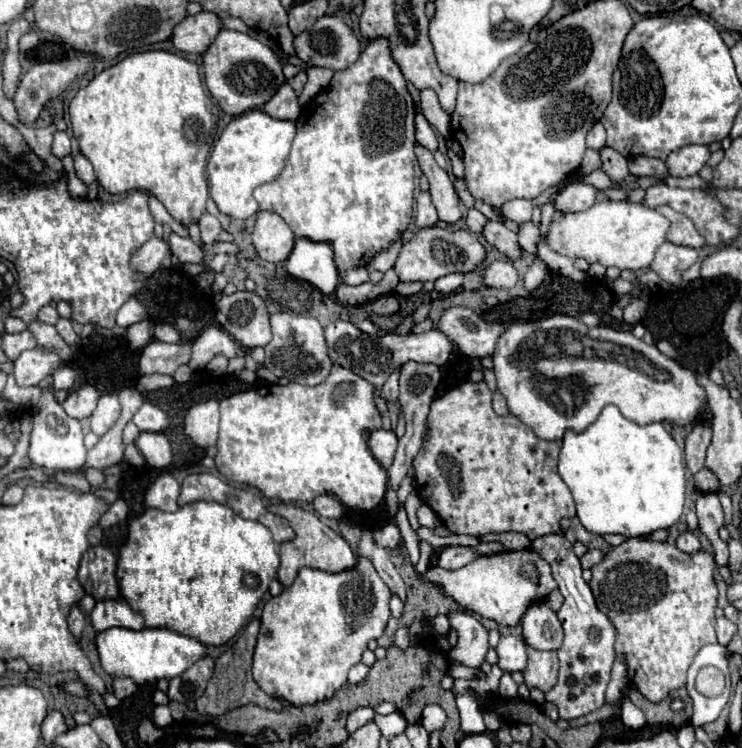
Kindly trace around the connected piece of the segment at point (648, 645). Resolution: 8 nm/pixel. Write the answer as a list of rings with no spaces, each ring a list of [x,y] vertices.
[[[645,536],[629,538],[623,544],[611,548],[609,552],[605,552],[603,560],[591,568],[593,576],[589,586],[593,590],[597,608],[607,614],[617,630],[615,654],[627,664],[629,684],[653,704],[671,698],[671,694],[683,688],[687,680],[687,668],[691,666],[699,648],[703,644],[717,642],[715,608],[719,592],[713,570],[715,560],[705,550],[685,554],[669,542],[655,542]]]

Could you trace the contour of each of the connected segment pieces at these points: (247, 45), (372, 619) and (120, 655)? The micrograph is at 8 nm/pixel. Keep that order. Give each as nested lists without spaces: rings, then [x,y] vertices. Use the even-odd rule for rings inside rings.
[[[225,28],[203,52],[203,70],[209,92],[217,98],[219,106],[231,116],[239,116],[247,110],[261,108],[285,82],[285,76],[281,72],[281,62],[271,52],[271,48],[251,38],[249,34]]]
[[[359,558],[359,564],[353,570],[345,570],[341,574],[301,568],[295,582],[279,596],[271,598],[263,608],[261,630],[253,656],[253,680],[269,696],[283,698],[297,708],[335,696],[335,692],[347,682],[349,668],[361,662],[361,654],[367,648],[367,642],[383,634],[391,614],[389,598],[391,592],[387,584],[383,584],[373,564],[365,558]]]
[[[111,628],[97,634],[97,650],[101,666],[111,676],[127,676],[137,684],[155,682],[161,678],[175,678],[183,674],[197,660],[207,656],[207,646],[197,638],[183,636],[169,628],[143,628],[139,632],[125,628]]]

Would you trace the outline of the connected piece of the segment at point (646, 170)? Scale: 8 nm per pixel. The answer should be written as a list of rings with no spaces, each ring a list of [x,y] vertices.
[[[633,156],[633,158],[629,158],[629,172],[633,176],[637,176],[637,178],[641,178],[641,176],[665,178],[667,176],[665,164],[661,160],[647,158],[647,156]]]

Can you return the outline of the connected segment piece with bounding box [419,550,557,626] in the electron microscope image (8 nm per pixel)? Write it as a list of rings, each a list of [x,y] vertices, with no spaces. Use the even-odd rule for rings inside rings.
[[[519,550],[519,552],[501,552],[491,556],[479,556],[471,564],[457,568],[457,570],[445,570],[441,566],[429,566],[419,578],[427,584],[433,584],[441,590],[443,596],[455,600],[461,608],[479,614],[481,618],[495,620],[499,626],[513,626],[517,624],[523,614],[529,608],[529,602],[533,598],[545,598],[553,588],[557,588],[557,582],[551,576],[549,564],[535,552],[535,550]],[[525,564],[533,564],[537,570],[537,582],[531,582],[527,576],[523,576],[521,568]]]

